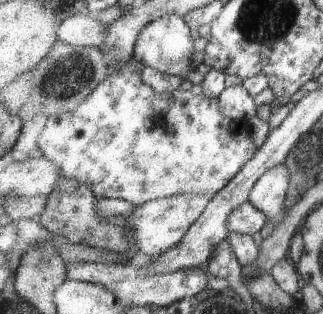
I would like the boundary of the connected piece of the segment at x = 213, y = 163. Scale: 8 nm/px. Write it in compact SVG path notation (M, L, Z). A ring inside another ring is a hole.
M131 56L131 60L127 62L109 64L108 67L109 76L107 76L105 82L99 84L99 87L89 95L89 98L76 110L67 113L61 112L59 116L51 117L46 122L46 126L37 140L43 156L49 158L51 162L55 162L55 164L61 168L63 177L79 180L82 184L89 185L90 188L94 190L94 194L98 199L111 198L126 200L139 207L147 204L147 202L174 195L195 194L214 196L217 195L217 192L226 188L227 184L230 184L231 180L234 180L239 172L243 171L247 162L253 160L255 154L257 154L260 149L253 144L253 140L251 139L250 123L244 119L231 120L231 118L227 118L227 116L223 114L223 108L222 105L219 104L219 98L207 96L207 94L203 92L197 96L192 94L190 90L174 90L172 92L161 92L161 94L159 94L155 92L153 88L150 88L153 86L141 82L141 76L139 76L139 74L141 74L141 71L147 66L145 66L143 62L139 62L135 56Z

